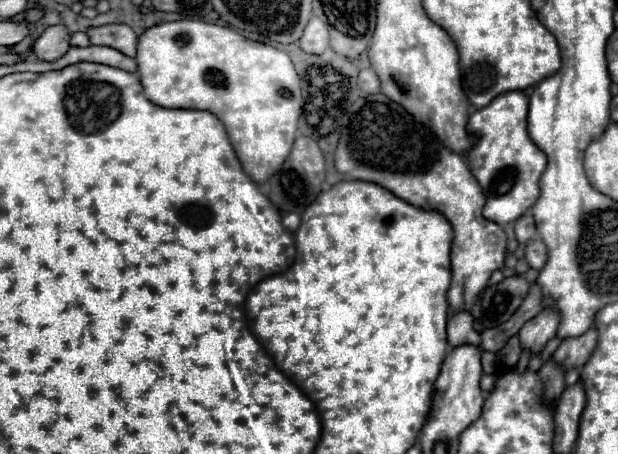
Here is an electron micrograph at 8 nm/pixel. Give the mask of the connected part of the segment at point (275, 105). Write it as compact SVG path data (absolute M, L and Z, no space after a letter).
M177 20L147 28L139 36L135 60L147 100L161 108L207 110L223 122L243 172L247 172L253 182L261 184L281 168L291 152L297 120L303 110L301 80L287 52L269 44L253 42L227 26L217 26L203 20Z

